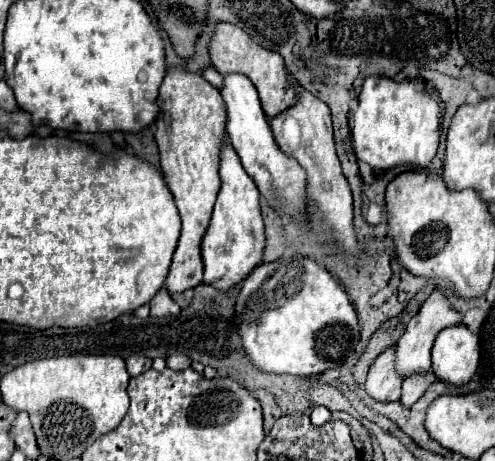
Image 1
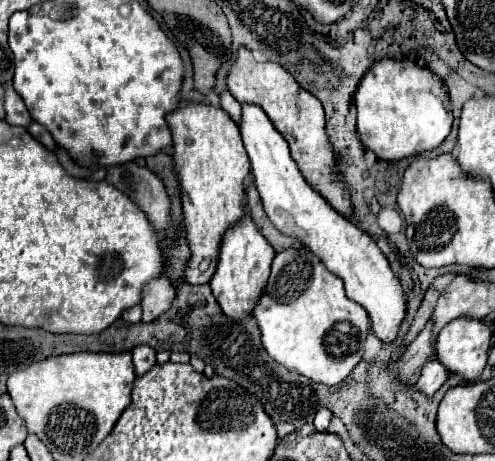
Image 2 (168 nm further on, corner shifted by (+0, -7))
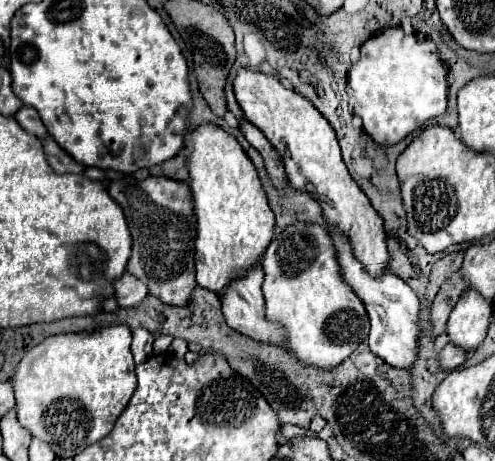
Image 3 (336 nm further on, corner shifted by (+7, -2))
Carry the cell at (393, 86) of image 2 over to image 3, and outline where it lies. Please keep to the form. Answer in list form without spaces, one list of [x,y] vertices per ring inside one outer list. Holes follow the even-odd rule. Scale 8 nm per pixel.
[[[389,26],[389,28],[381,28],[381,32],[377,32],[375,36],[371,36],[363,46],[361,46],[361,56],[359,56],[359,62],[355,66],[351,66],[349,74],[349,86],[353,90],[353,112],[363,120],[363,130],[379,144],[379,146],[389,146],[389,144],[397,144],[401,142],[407,134],[411,134],[413,130],[417,130],[419,126],[425,126],[425,124],[431,124],[435,122],[439,116],[445,114],[447,110],[447,64],[439,58],[439,50],[437,50],[437,44],[433,40],[419,40],[417,34],[405,34],[401,26]]]

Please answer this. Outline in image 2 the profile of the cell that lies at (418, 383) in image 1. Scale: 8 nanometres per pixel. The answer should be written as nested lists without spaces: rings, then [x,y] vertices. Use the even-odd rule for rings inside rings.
[[[432,359],[432,361],[424,363],[422,373],[418,377],[418,383],[416,383],[416,389],[422,395],[432,397],[444,385],[446,379],[448,379],[448,371],[444,371],[444,367],[436,359]]]

